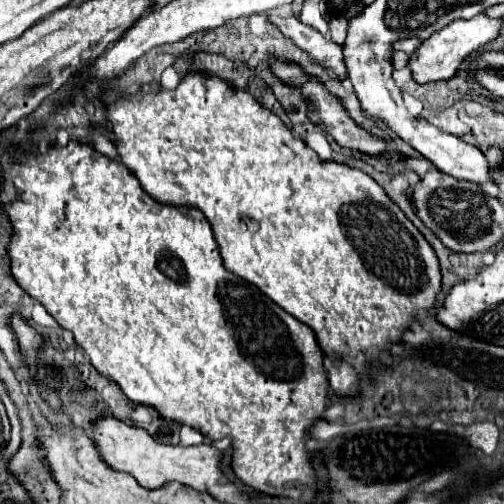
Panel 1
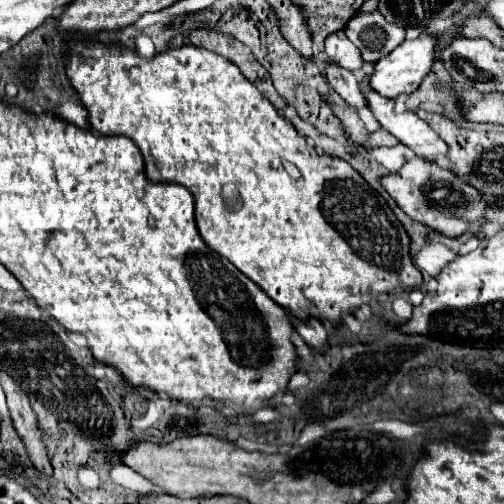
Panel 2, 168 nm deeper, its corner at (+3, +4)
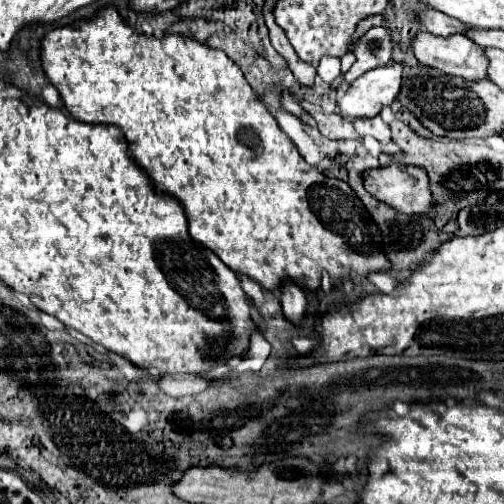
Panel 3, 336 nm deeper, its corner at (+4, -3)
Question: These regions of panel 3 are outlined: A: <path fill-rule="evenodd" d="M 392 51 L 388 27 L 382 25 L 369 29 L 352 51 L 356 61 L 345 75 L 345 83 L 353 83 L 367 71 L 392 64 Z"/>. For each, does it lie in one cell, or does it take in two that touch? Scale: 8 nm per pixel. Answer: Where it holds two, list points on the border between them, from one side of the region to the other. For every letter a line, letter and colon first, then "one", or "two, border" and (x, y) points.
A: one

